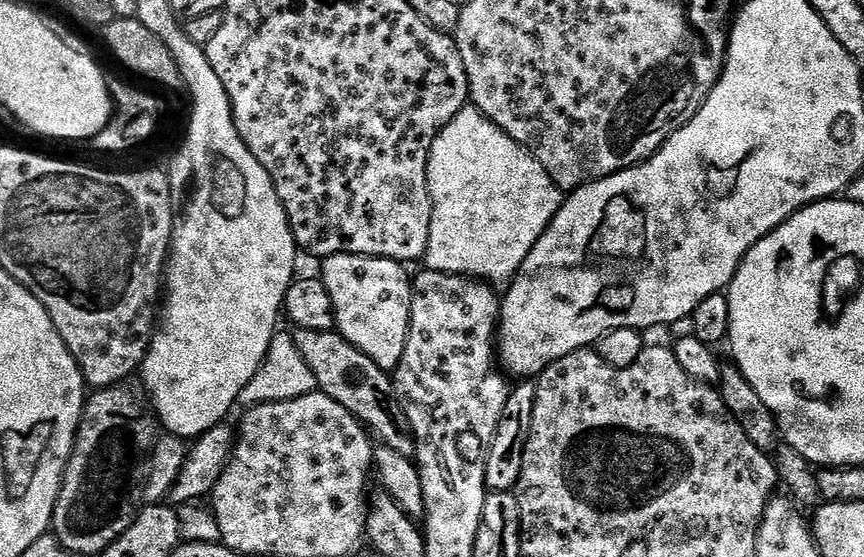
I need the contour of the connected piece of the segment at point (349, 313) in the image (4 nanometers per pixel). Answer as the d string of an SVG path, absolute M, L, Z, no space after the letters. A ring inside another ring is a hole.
M338 254L323 257L322 264L322 279L332 303L335 331L369 356L383 372L395 372L408 337L412 290L410 276L404 273L407 271L397 261L380 260L376 256Z

